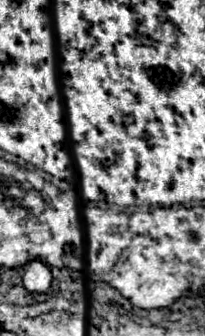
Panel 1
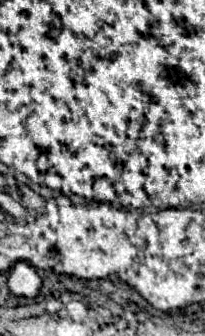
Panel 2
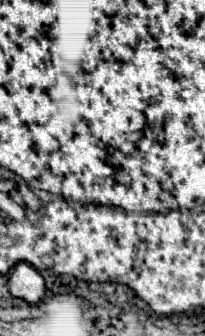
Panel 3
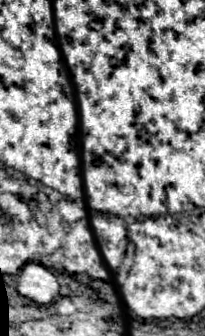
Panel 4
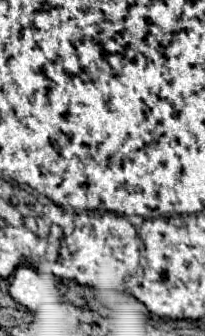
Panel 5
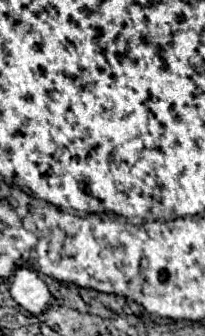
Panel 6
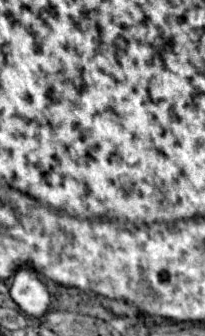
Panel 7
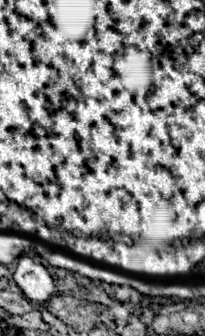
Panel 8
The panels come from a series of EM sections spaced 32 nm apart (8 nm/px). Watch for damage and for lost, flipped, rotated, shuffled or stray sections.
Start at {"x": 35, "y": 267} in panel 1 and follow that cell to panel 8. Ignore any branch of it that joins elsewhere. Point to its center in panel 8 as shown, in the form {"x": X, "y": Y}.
{"x": 31, "y": 276}

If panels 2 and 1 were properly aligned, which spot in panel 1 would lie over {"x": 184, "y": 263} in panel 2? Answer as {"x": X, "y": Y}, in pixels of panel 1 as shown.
{"x": 175, "y": 264}

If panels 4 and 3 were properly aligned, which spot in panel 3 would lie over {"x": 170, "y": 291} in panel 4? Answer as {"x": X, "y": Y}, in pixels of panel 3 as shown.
{"x": 180, "y": 289}

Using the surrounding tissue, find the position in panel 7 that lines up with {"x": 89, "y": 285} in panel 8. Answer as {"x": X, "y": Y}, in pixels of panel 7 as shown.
{"x": 85, "y": 301}

